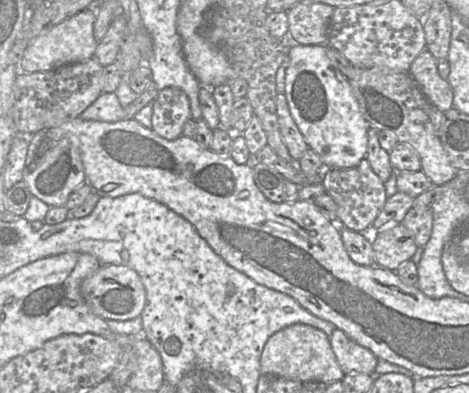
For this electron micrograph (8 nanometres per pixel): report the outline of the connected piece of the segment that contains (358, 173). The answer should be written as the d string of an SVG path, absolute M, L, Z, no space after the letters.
M366 157L353 168L326 169L321 176L321 182L326 194L330 195L337 205L336 224L355 232L371 229L372 223L388 198L385 183L372 170Z

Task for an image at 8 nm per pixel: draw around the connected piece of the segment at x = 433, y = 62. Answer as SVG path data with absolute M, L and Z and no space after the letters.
M424 49L412 62L409 73L426 98L442 113L453 106L453 90L438 74L438 61Z

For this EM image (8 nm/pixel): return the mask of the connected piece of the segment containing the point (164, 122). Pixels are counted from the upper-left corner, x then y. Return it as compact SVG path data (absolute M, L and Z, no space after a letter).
M167 87L158 92L154 100L152 130L166 140L175 140L182 135L182 129L191 118L190 103L187 95L180 89Z

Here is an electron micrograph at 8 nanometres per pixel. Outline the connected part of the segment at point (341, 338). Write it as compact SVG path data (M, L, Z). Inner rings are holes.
M335 328L329 336L332 350L345 375L375 375L378 359L369 349L351 340L342 330Z

